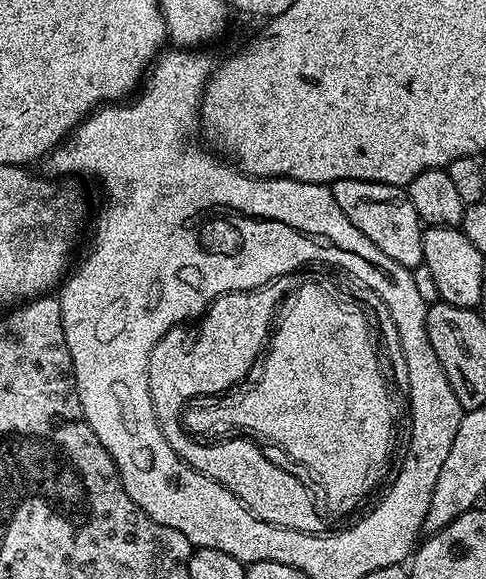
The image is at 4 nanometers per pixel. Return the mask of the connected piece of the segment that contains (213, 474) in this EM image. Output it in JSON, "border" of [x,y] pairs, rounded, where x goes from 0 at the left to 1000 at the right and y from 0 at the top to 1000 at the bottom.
{"border":[[[564,491],[519,497],[514,504],[471,503],[422,534],[405,568],[366,563],[335,577],[311,604],[307,620],[311,694],[344,763],[401,813],[457,836],[541,902],[582,908],[591,915],[660,922],[660,903],[652,891],[644,891],[636,857],[619,850],[613,822],[591,819],[574,812],[574,805],[549,798],[535,772],[519,767],[519,758],[496,756],[504,760],[473,774],[428,774],[422,769],[428,765],[399,756],[377,737],[377,706],[395,693],[389,691],[395,684],[430,687],[422,684],[492,661],[519,639],[521,627],[525,636],[556,585],[558,561],[580,518],[582,499]]]}

